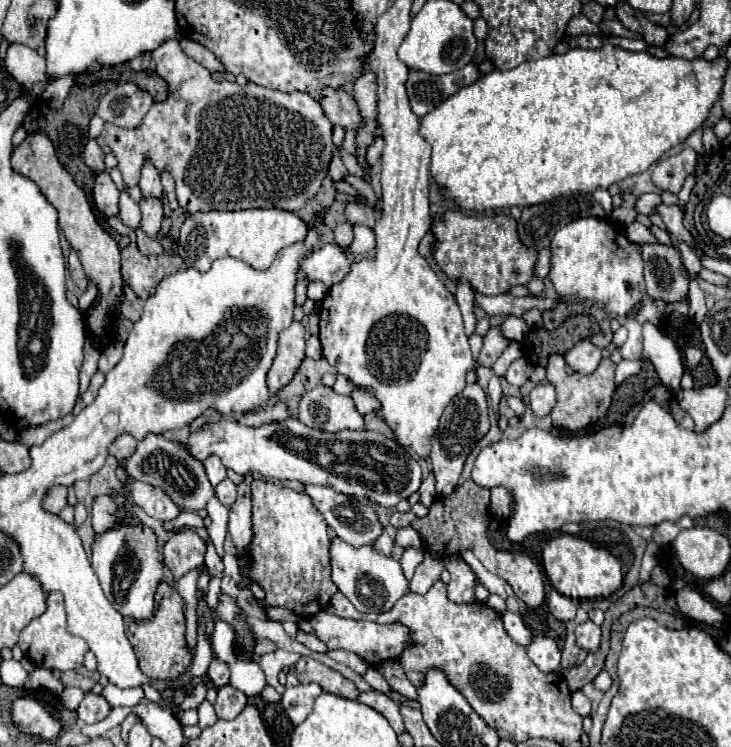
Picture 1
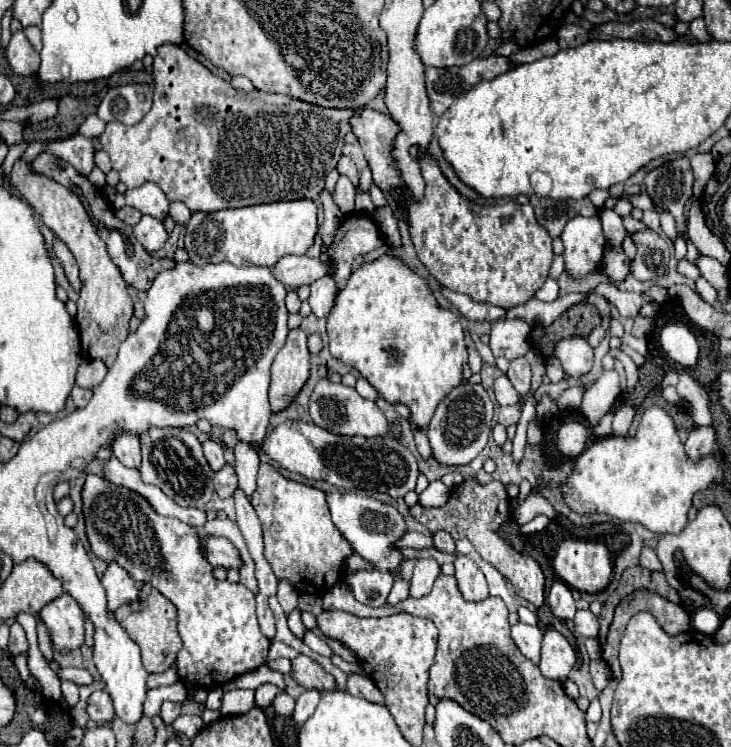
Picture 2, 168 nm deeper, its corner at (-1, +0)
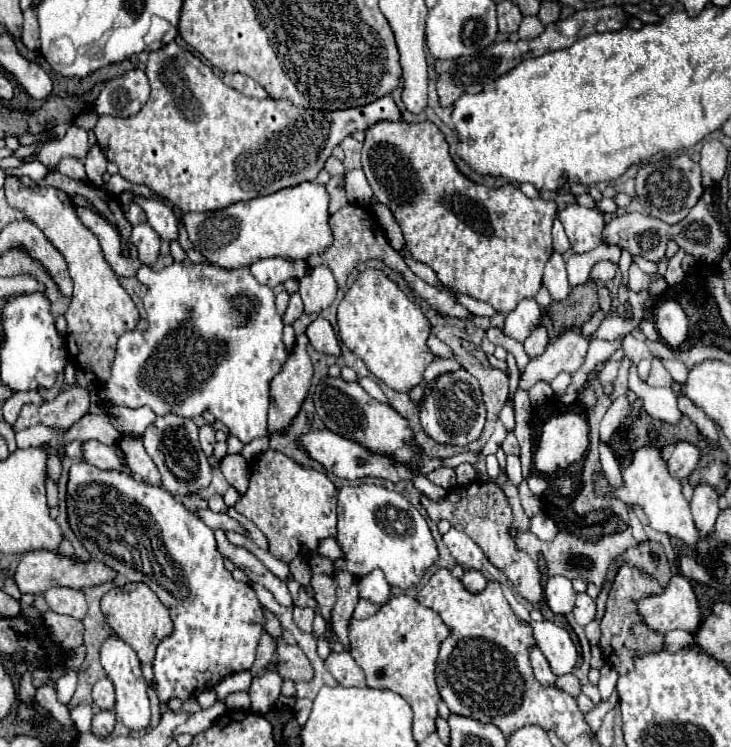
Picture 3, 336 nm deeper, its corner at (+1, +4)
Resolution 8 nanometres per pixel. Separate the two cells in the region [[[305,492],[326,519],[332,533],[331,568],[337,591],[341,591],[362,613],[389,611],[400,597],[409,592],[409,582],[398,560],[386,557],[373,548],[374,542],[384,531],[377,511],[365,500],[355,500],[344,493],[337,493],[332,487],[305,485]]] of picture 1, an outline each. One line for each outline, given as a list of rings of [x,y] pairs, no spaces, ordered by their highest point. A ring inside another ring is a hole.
[[[305,485],[305,492],[326,519],[332,535],[337,536],[341,541],[356,548],[374,546],[376,539],[382,535],[384,526],[378,519],[377,511],[373,509],[372,505],[365,503],[365,500],[355,500],[349,495],[337,493],[332,487],[324,485]]]
[[[332,535],[331,568],[332,579],[337,591],[342,594],[362,613],[383,613],[389,611],[394,603],[409,592],[409,582],[404,577],[402,566],[393,557],[386,557],[373,546],[356,548]]]

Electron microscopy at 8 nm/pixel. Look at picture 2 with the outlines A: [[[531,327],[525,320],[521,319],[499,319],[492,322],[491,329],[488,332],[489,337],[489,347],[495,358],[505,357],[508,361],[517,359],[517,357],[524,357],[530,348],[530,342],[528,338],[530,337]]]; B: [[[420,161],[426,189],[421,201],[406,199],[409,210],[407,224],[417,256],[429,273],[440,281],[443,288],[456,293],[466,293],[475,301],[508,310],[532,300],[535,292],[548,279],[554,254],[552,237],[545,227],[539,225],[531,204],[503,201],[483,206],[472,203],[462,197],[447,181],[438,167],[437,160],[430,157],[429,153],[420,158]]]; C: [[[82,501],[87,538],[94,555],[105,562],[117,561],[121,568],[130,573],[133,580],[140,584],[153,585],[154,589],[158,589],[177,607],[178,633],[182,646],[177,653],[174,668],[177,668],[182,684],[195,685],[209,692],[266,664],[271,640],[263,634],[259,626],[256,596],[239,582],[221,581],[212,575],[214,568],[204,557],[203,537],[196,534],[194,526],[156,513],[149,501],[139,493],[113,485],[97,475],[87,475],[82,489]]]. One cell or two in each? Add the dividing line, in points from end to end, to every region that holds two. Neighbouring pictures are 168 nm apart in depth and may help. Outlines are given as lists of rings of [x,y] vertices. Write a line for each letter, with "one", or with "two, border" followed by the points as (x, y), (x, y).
A: one
B: one
C: one

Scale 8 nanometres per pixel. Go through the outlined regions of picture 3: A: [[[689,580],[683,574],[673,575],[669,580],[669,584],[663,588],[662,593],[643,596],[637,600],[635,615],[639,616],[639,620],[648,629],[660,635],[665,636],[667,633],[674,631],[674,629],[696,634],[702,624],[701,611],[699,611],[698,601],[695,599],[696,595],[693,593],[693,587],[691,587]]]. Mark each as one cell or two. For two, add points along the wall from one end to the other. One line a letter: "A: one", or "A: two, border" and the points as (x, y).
A: one

